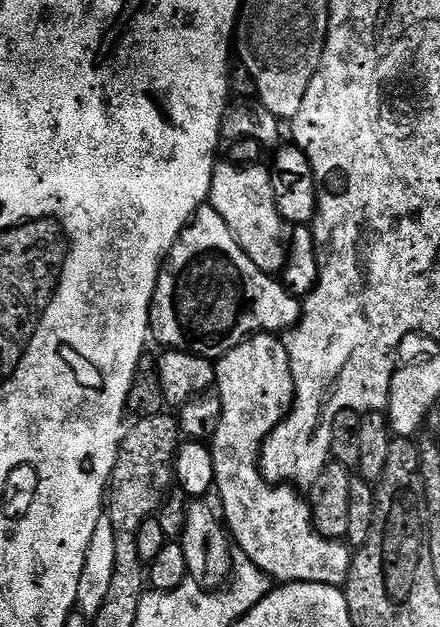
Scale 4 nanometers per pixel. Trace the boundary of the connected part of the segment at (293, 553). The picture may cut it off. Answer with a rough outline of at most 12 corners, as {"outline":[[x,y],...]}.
{"outline":[[284,340],[216,358],[211,438],[230,538],[270,582],[344,586],[346,542],[261,474],[293,408]]}

